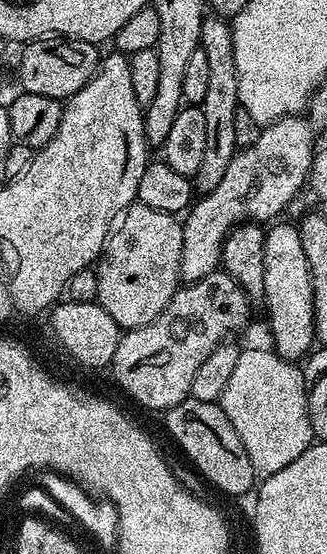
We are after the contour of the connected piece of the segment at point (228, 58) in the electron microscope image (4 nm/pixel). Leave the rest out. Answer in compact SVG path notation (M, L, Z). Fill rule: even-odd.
M223 18L204 19L199 48L205 54L205 62L209 62L209 84L205 90L205 98L201 102L205 114L207 141L203 160L193 177L193 184L200 193L206 194L217 186L217 182L221 182L221 174L225 174L225 166L229 164L231 157L237 151L233 134L233 114L235 109L240 107L240 102L230 23Z

